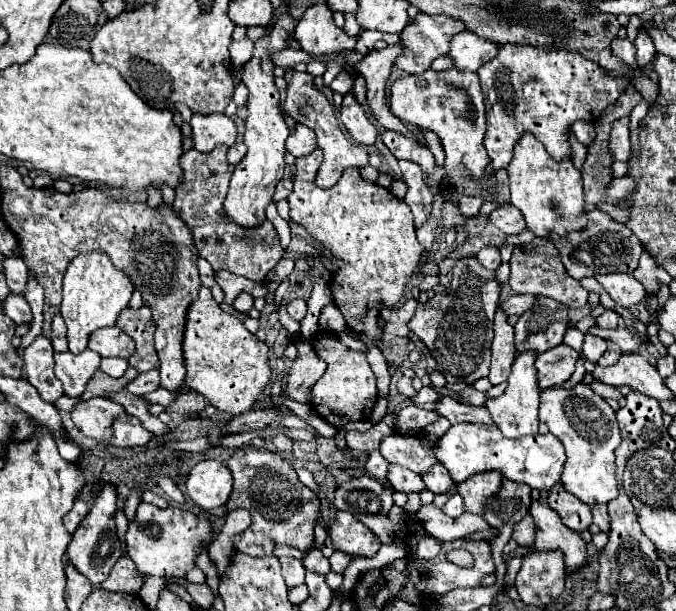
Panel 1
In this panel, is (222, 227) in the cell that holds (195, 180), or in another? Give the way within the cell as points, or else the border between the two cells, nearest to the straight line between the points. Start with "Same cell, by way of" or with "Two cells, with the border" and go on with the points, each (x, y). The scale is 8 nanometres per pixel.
Same cell, by way of (197, 207)

